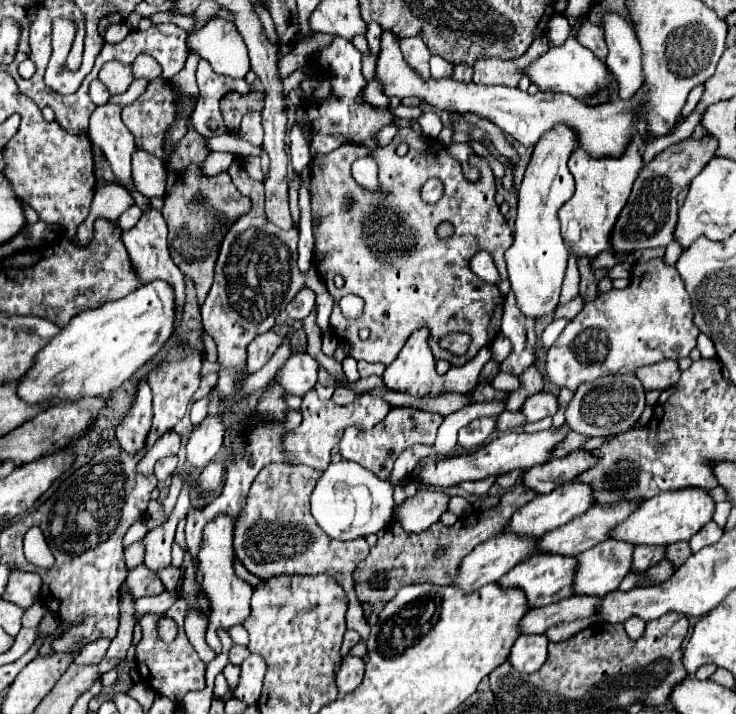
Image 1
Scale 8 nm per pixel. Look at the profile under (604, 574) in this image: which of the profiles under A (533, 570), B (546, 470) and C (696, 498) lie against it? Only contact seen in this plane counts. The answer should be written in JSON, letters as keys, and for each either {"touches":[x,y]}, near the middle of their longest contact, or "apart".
{"A":{"touches":[572,576]},"B":"apart","C":{"touches":[622,541]}}

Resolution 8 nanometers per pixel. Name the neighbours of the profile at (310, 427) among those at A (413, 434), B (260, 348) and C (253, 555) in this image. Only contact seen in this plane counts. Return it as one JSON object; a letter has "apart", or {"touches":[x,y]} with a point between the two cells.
{"A":{"touches":[363,429]},"B":"apart","C":{"touches":[304,465]}}

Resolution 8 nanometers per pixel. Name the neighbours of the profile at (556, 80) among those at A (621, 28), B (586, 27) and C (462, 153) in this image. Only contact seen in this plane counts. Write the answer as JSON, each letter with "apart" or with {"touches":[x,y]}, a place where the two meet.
{"A":{"touches":[613,76]},"B":{"touches":[587,48]},"C":"apart"}

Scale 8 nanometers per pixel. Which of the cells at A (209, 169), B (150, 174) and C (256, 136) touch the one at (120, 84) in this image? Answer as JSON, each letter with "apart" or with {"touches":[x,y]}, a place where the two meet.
{"A":"apart","B":"apart","C":"apart"}

